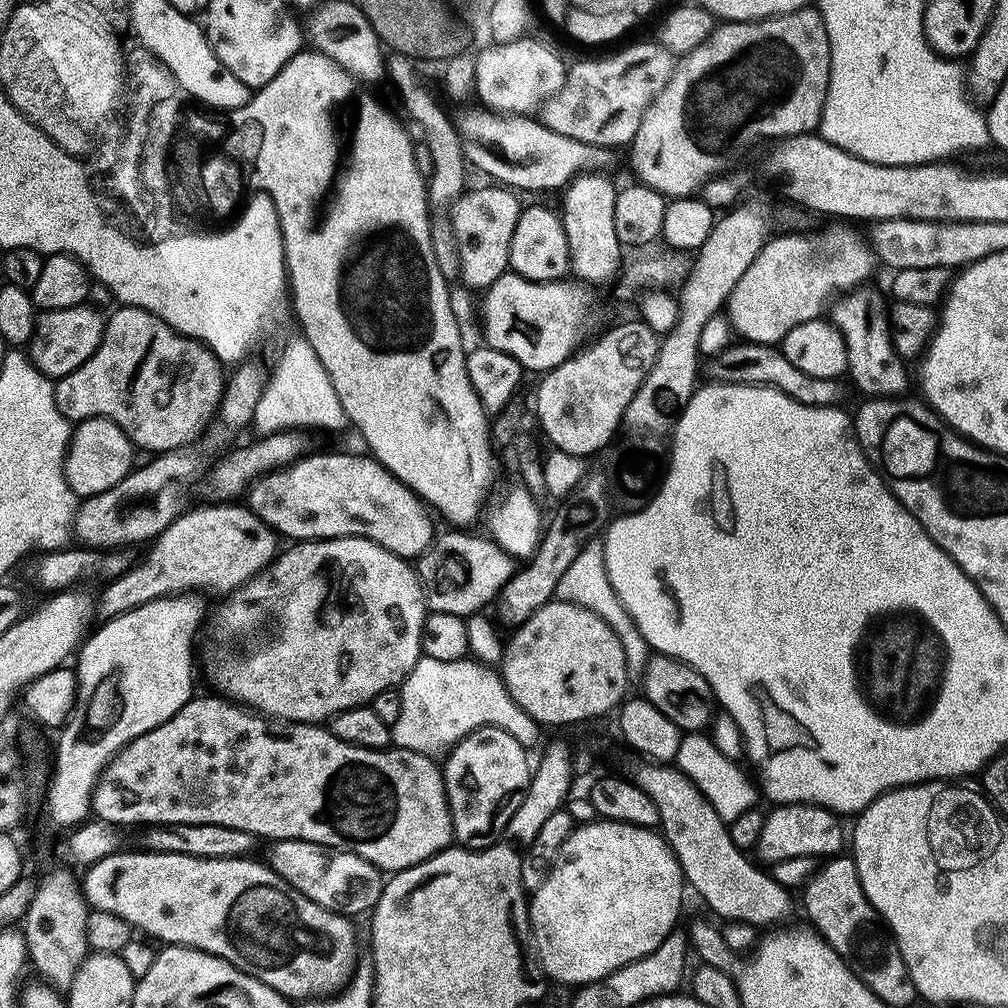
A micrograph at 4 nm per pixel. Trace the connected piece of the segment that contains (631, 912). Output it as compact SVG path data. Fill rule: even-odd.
M596 818L593 821L593 824L582 825L581 823L572 829L572 833L562 842L560 851L556 853L552 864L554 866L549 870L548 877L541 882L540 889L533 896L531 893L528 905L528 921L532 927L532 942L536 949L540 967L543 968L545 977L549 981L557 980L560 984L581 986L594 983L596 980L606 978L614 970L618 970L622 966L650 954L677 927L676 919L680 916L680 903L684 900L684 892L686 893L684 870L681 868L676 855L672 853L668 841L664 839L659 831L650 828L639 828L633 824L623 824L617 820Z

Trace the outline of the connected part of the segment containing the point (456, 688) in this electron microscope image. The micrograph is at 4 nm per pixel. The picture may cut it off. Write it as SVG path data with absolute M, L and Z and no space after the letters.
M423 655L399 687L402 705L398 721L391 725L392 741L400 748L411 747L437 755L438 748L451 747L469 732L500 727L532 750L540 740L542 726L510 698L497 671L472 658L439 662Z

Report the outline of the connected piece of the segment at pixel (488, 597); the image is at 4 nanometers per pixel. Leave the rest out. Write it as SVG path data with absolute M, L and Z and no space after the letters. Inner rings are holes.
M448 530L433 539L432 545L415 557L416 576L424 592L428 612L471 618L495 601L505 582L518 570L517 561L487 535L471 536L468 530Z

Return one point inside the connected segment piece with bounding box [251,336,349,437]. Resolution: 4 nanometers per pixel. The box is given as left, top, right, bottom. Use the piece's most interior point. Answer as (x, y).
(297, 395)

